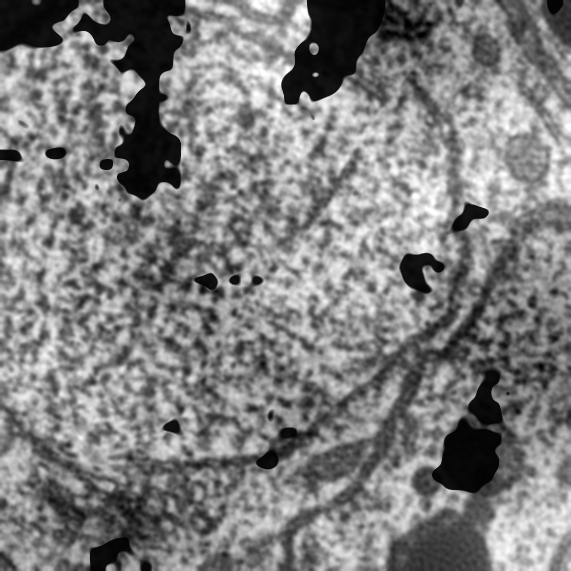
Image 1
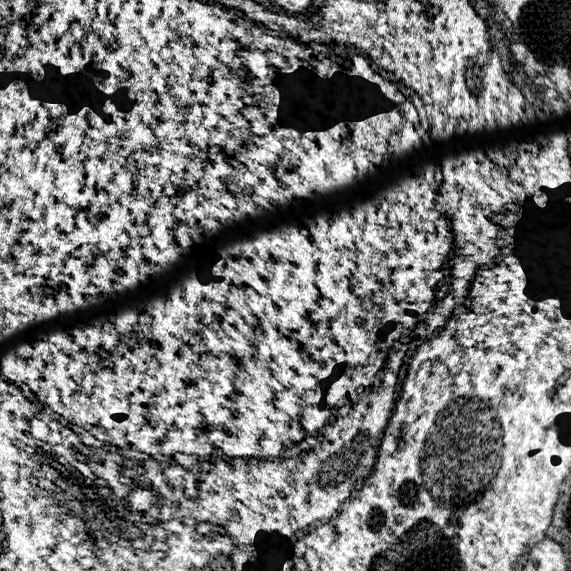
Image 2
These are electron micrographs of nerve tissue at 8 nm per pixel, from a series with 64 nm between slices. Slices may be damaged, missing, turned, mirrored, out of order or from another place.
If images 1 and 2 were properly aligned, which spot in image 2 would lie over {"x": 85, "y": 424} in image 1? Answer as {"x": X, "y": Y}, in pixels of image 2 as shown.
{"x": 81, "y": 372}

